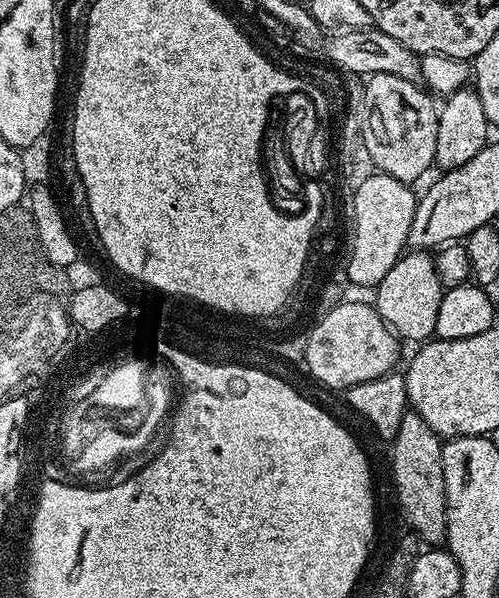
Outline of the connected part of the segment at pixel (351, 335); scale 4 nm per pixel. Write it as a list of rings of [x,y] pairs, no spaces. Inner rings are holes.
[[[343,300],[341,304],[328,311],[326,321],[318,324],[318,330],[312,331],[310,340],[310,364],[307,367],[309,376],[315,377],[322,385],[327,385],[330,389],[345,391],[354,385],[368,383],[368,379],[380,379],[380,375],[391,372],[398,361],[399,338],[393,329],[386,324],[386,321],[374,308],[373,304],[362,301]]]

